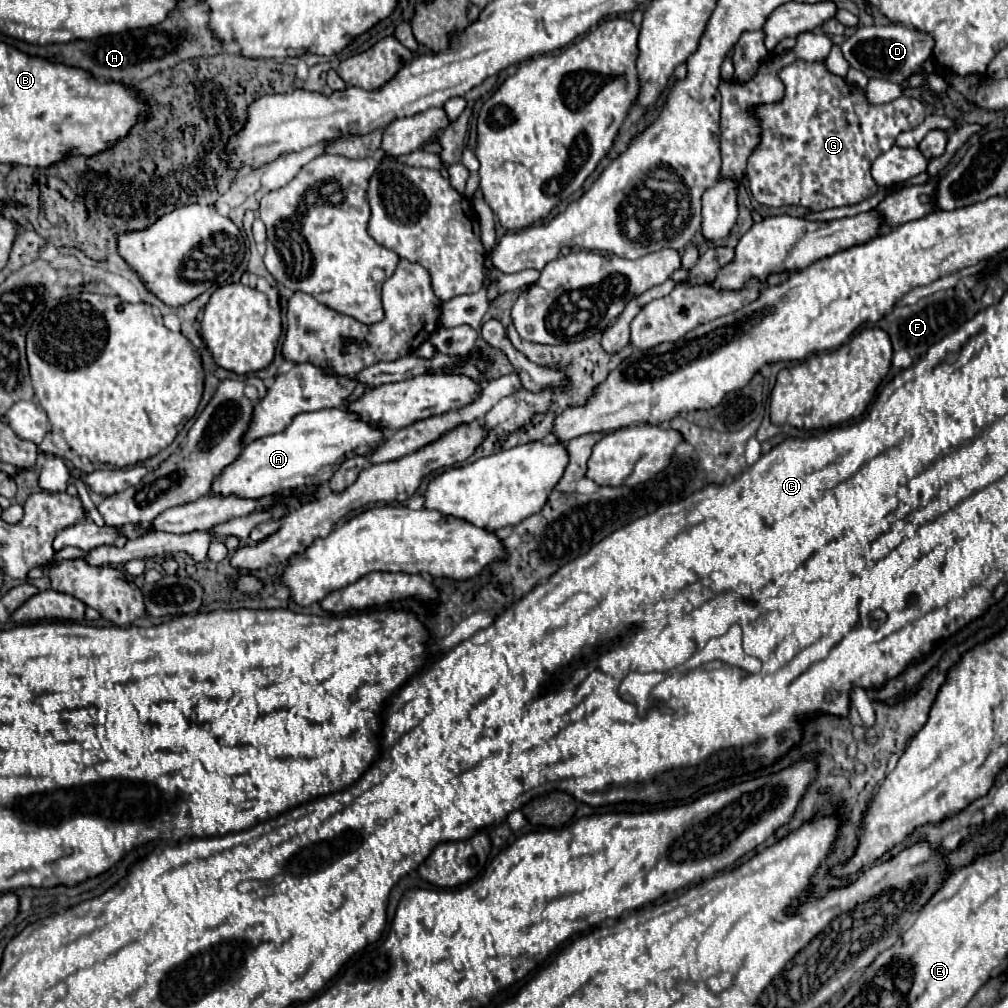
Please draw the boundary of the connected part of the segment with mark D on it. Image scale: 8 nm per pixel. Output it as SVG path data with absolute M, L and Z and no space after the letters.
M871 25L871 27L857 27L857 31L847 37L839 45L843 57L847 59L849 67L865 73L869 79L887 79L891 83L903 85L911 73L919 73L919 65L931 57L933 49L933 39L925 33L911 31L909 27L903 25Z

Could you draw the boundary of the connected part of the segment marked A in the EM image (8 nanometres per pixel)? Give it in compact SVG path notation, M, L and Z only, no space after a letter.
M345 407L301 413L281 433L251 441L251 445L247 445L243 453L213 481L211 491L219 495L237 493L239 497L253 499L285 489L299 489L307 483L321 485L333 477L347 453L357 449L357 455L369 455L379 447L383 437L385 431L381 427L363 421Z

